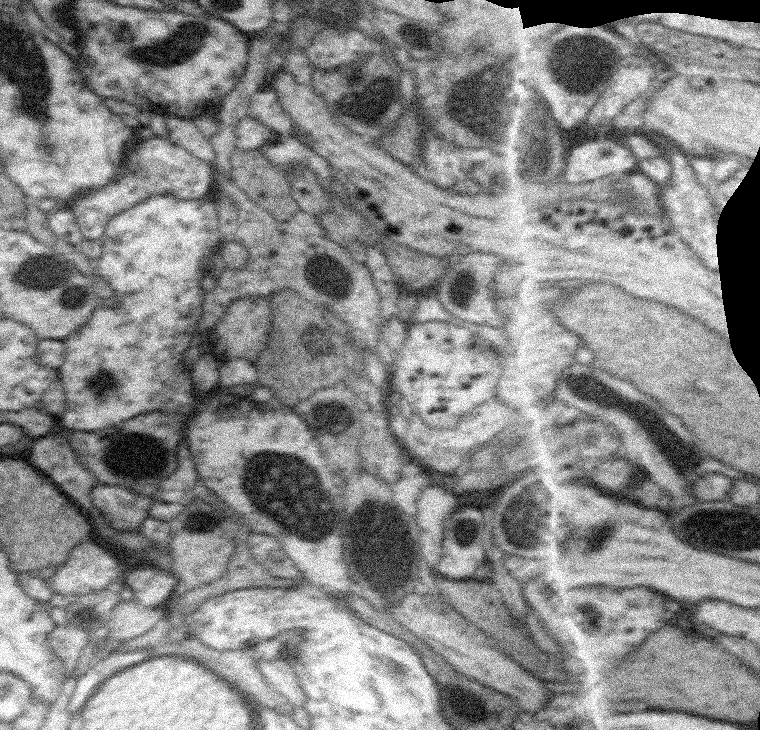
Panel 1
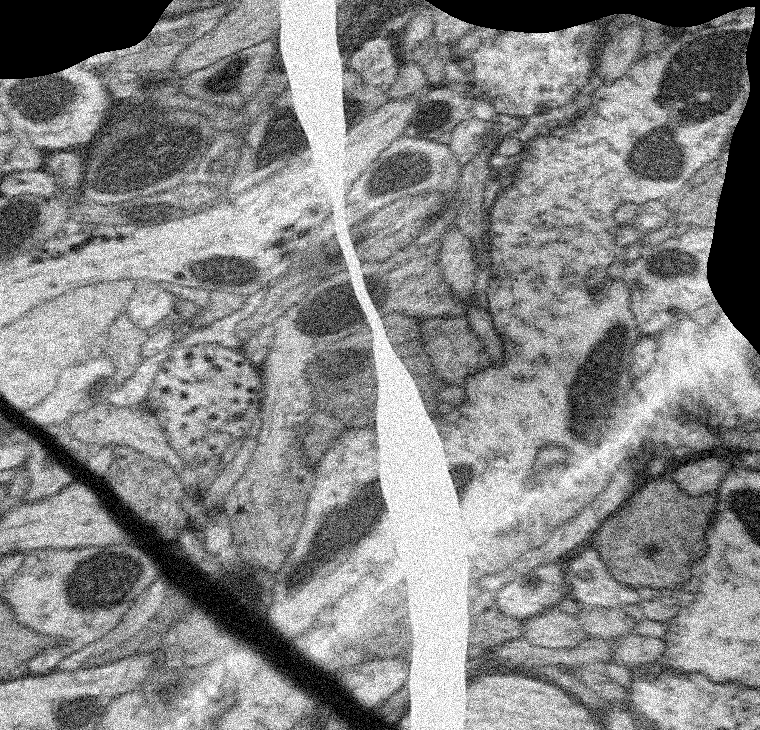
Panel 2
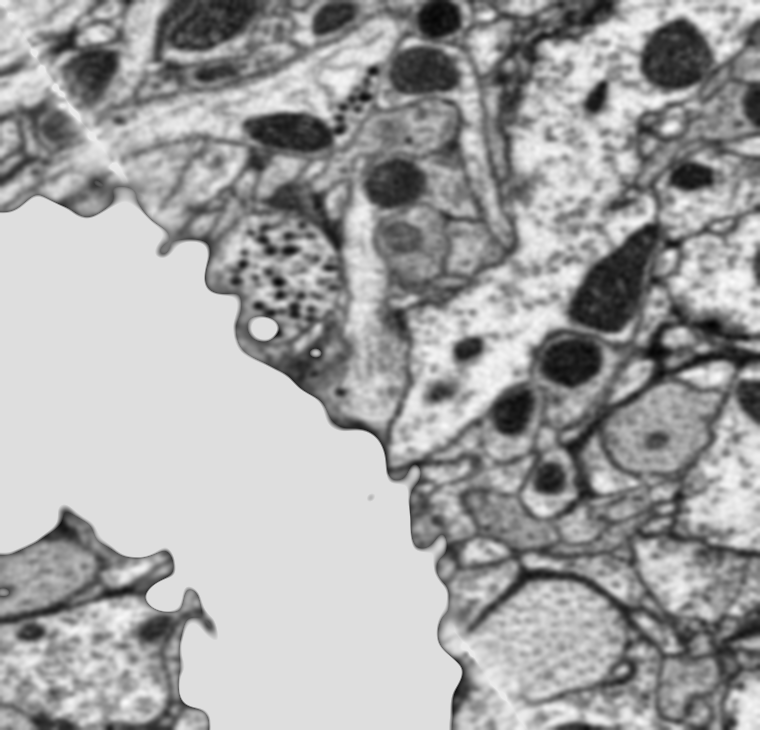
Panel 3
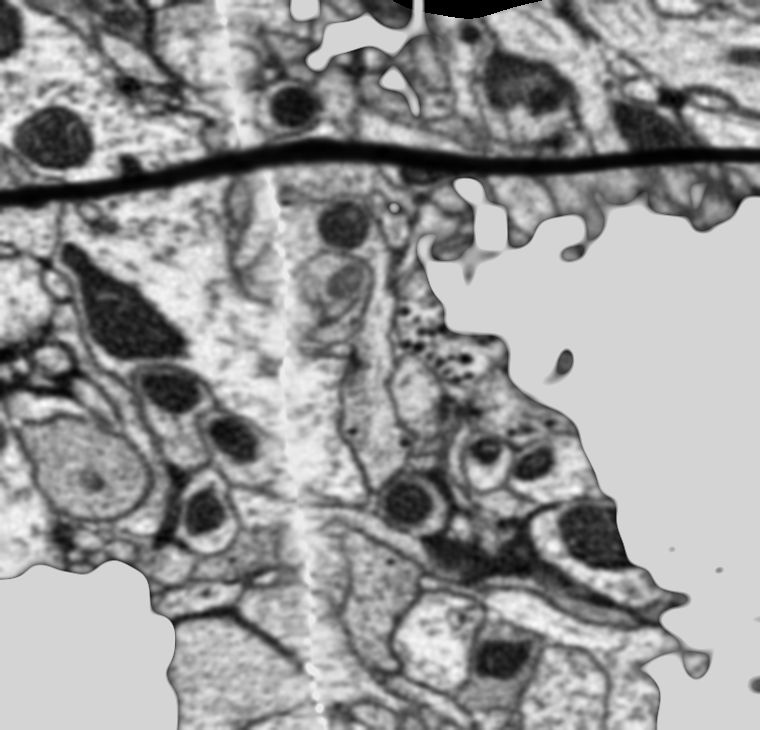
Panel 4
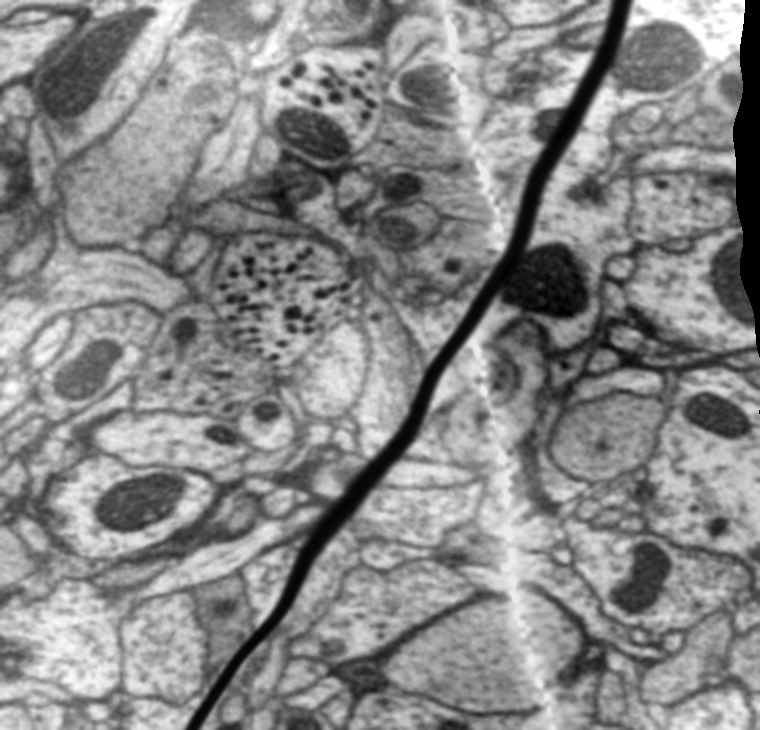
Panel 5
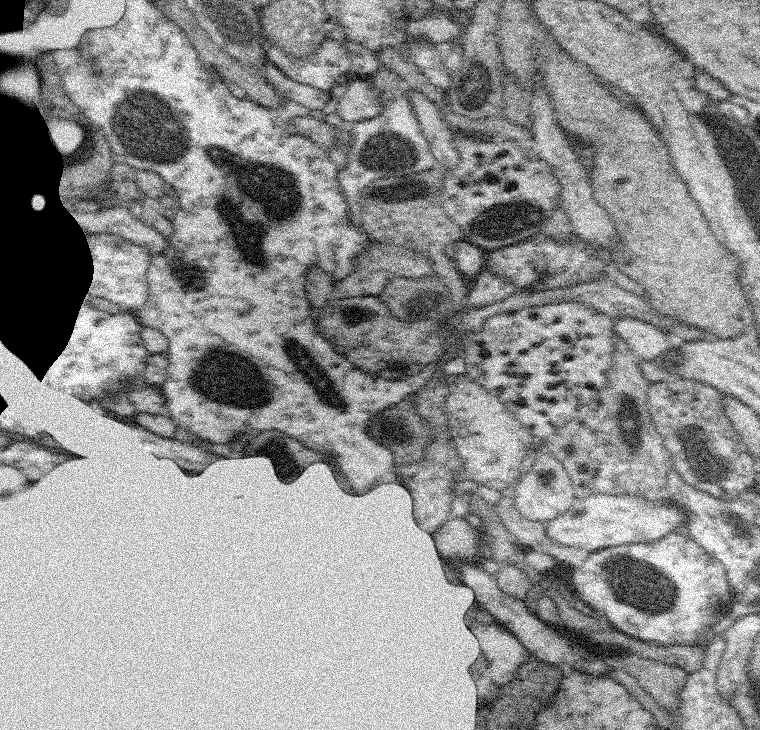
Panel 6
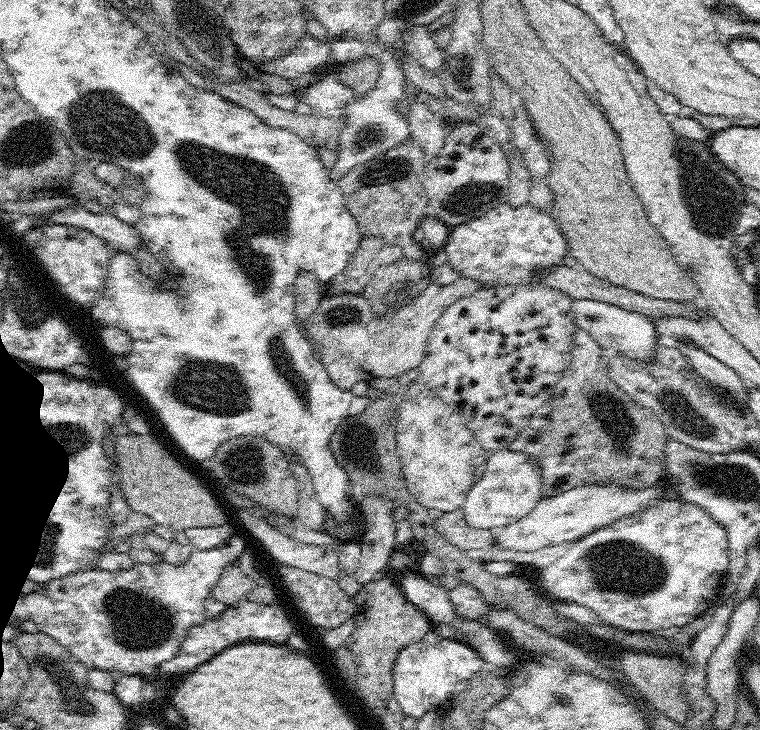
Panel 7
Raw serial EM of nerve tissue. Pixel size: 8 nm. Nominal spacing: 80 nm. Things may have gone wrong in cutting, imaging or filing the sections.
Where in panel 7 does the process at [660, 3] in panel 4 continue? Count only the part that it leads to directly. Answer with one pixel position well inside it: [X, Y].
[758, 59]

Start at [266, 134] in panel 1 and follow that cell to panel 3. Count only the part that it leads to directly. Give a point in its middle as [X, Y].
[488, 46]

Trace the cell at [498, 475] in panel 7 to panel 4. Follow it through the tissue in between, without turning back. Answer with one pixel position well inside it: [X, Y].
[487, 459]

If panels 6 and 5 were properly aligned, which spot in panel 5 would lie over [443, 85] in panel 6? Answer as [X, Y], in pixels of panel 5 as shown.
[387, 8]

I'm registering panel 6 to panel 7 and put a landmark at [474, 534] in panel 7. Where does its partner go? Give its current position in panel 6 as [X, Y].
[521, 519]

